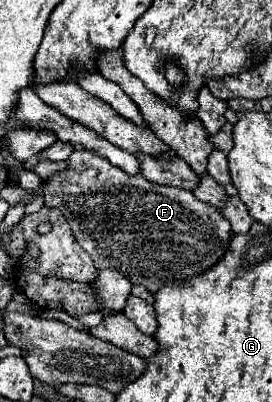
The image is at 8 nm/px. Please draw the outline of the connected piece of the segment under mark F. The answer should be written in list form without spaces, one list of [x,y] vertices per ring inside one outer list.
[[[75,149],[67,159],[67,167],[43,181],[39,195],[43,195],[47,207],[57,207],[65,213],[75,239],[95,261],[95,269],[115,269],[133,285],[143,285],[151,293],[157,293],[167,281],[187,281],[211,269],[227,253],[233,237],[231,223],[217,207],[205,205],[185,189],[157,185],[141,175],[127,175],[87,149]]]

